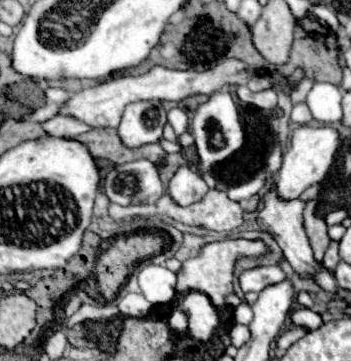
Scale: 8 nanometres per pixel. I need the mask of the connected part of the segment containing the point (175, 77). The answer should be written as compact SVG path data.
M219 59L213 67L205 71L179 71L179 69L167 69L167 67L153 67L143 75L123 75L123 77L113 77L107 79L95 87L83 89L67 101L67 105L61 107L61 115L73 115L81 119L83 123L91 127L119 127L123 109L131 101L141 101L141 99L159 99L159 101L183 101L185 97L203 93L211 95L211 91L221 91L227 89L229 85L247 85L257 73L241 59Z

